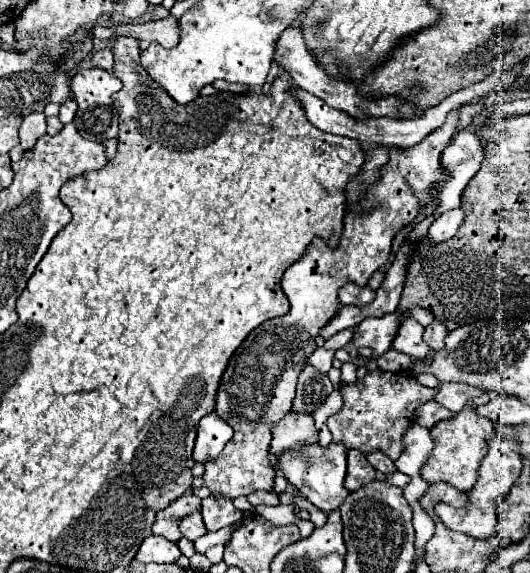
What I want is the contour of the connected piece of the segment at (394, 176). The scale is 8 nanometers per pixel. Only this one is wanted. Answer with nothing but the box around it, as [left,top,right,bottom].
[203,109,459,499]

